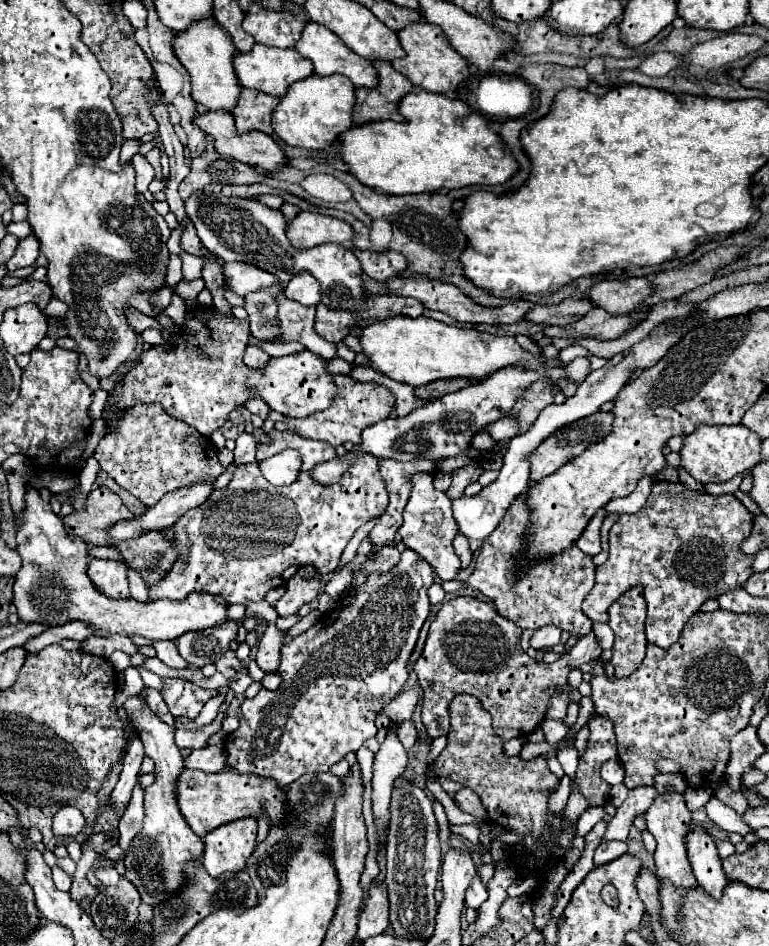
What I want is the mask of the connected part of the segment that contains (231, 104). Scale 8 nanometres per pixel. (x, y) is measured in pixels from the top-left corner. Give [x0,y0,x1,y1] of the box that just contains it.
[176,19,240,111]

